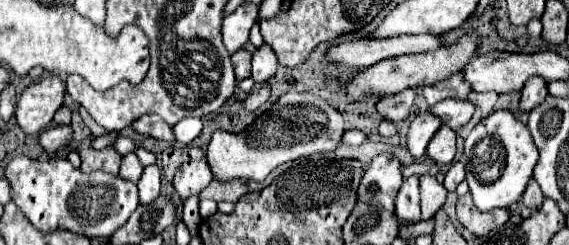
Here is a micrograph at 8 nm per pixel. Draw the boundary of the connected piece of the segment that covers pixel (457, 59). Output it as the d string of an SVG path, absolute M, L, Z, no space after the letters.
M464 35L462 39L458 39L456 45L446 47L444 49L436 49L436 53L422 53L422 55L400 55L400 57L392 57L392 59L384 59L368 69L362 69L356 77L352 77L346 85L346 95L350 101L360 101L366 99L370 95L376 95L380 99L390 97L394 93L400 93L404 89L418 89L418 87L426 87L426 85L434 85L438 81L448 79L450 75L458 73L460 69L464 69L464 65L474 57L478 39L476 35Z

